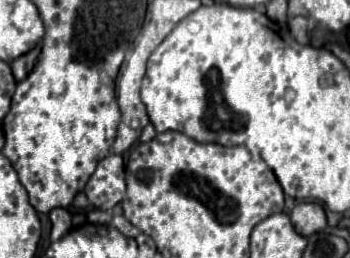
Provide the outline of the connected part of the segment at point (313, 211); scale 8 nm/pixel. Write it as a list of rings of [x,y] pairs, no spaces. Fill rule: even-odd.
[[[311,201],[311,203],[299,203],[291,211],[291,223],[299,235],[313,235],[317,231],[323,231],[327,227],[327,217],[325,209],[321,203]]]

